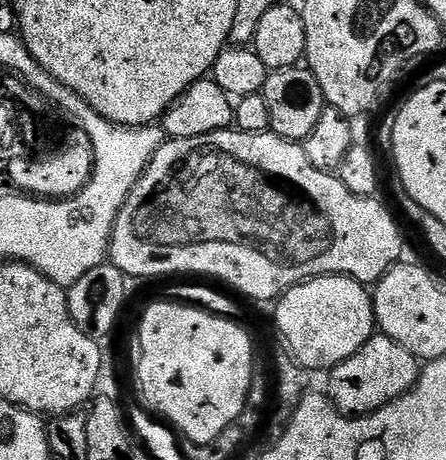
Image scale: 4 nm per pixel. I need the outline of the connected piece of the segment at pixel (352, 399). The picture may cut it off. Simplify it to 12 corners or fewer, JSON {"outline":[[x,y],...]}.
{"outline":[[375,334],[329,369],[343,416],[367,416],[412,391],[418,357]]}

